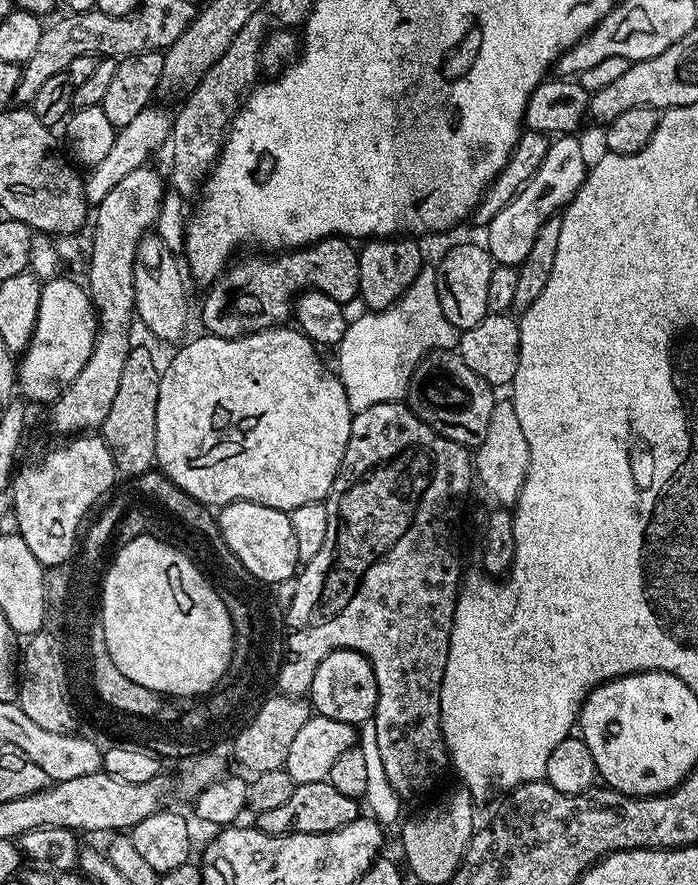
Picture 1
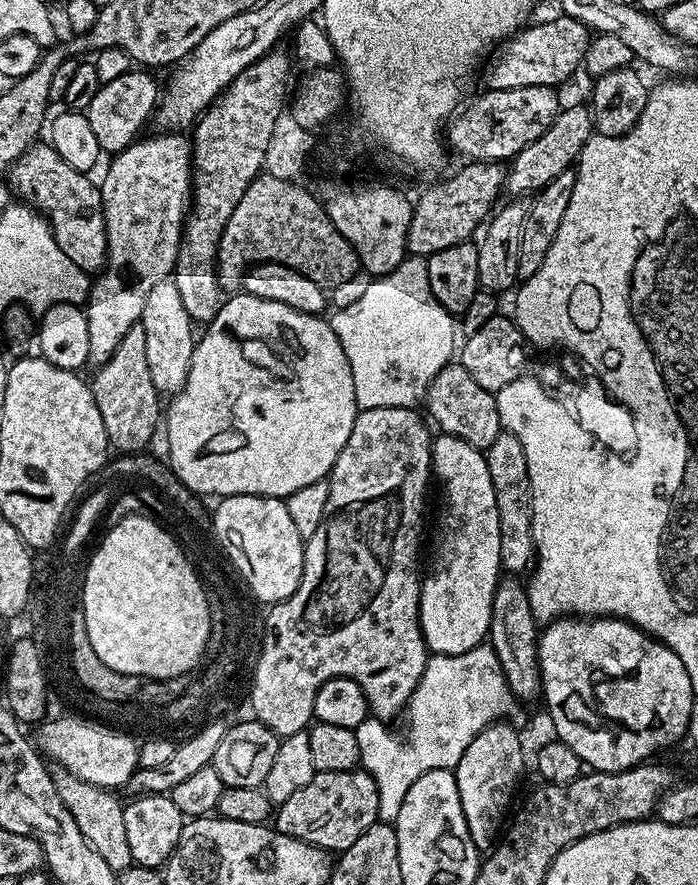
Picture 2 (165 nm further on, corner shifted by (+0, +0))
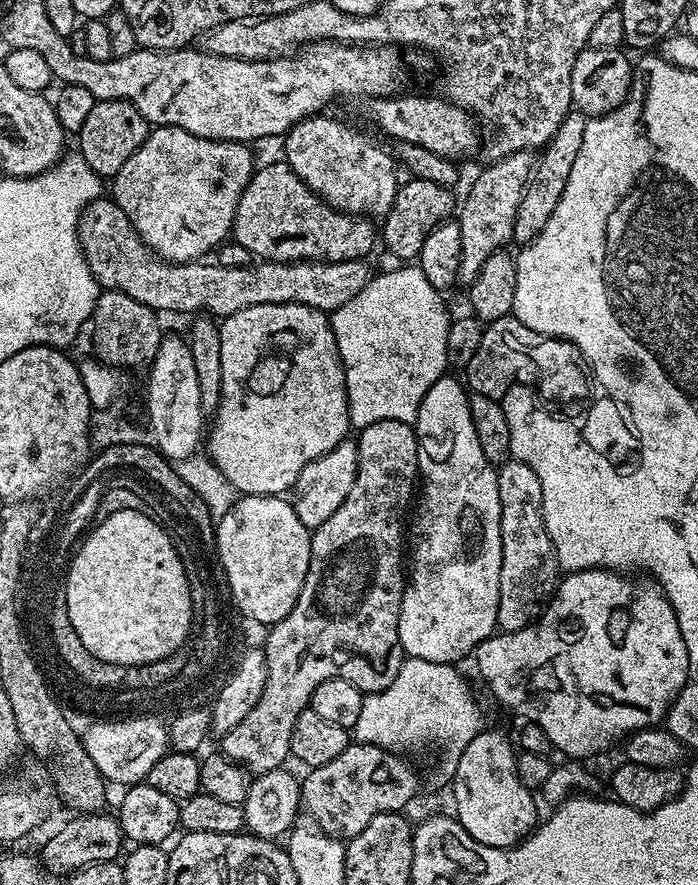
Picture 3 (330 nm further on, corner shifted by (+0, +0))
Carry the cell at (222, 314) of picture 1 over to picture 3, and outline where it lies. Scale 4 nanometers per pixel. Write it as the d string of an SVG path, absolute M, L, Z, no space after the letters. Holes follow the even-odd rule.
M287 162L279 163L253 171L234 214L231 239L246 246L253 257L287 264L295 260L350 262L371 257L372 247L378 244L373 221L331 208L321 196L309 190Z

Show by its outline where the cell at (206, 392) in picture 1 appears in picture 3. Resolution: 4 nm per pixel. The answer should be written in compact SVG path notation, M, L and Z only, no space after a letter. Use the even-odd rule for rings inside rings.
M267 304L266 306L250 306L246 310L238 310L238 314L223 317L220 324L220 341L222 342L222 398L214 417L214 423L206 436L206 452L212 455L216 468L237 488L237 493L245 496L278 496L287 493L295 485L298 474L314 458L322 458L334 446L338 446L349 435L348 395L346 394L346 378L344 364L336 349L336 339L329 313L319 312L310 306L301 304Z

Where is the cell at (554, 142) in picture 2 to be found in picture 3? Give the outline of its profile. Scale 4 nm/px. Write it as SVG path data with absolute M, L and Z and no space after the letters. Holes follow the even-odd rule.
M511 152L501 160L492 160L489 168L468 188L464 205L459 205L458 219L462 230L462 262L459 283L470 286L482 270L482 262L490 254L501 251L511 241L514 230L514 214L518 214L518 202L522 202L524 188L532 179L534 156L532 152Z

